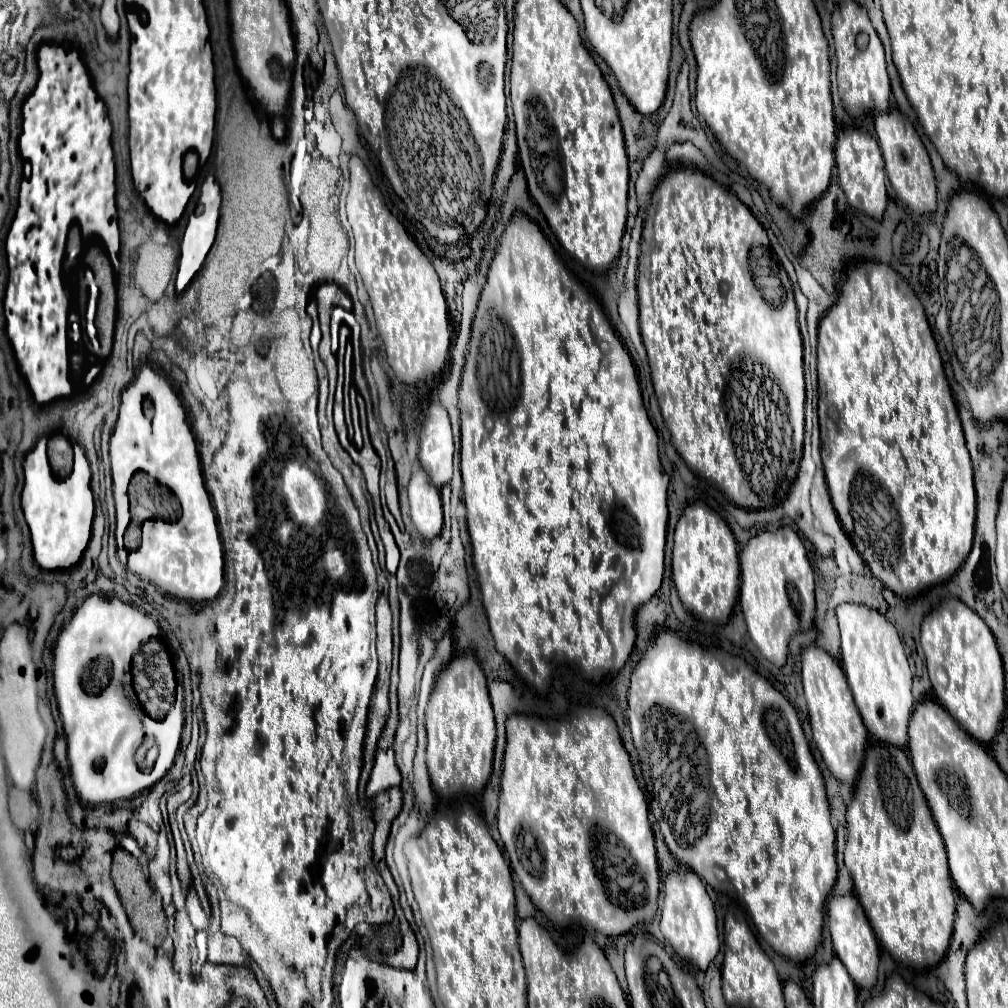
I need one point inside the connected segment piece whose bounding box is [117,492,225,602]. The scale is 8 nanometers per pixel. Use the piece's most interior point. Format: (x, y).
(185, 560)

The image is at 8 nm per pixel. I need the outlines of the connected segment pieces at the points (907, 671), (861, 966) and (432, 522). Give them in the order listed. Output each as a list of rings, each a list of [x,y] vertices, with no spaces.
[[[841,604],[837,620],[841,628],[841,666],[865,728],[885,744],[905,746],[907,722],[913,712],[911,668],[895,626],[877,610],[861,604]]]
[[[855,894],[835,896],[827,904],[827,926],[833,938],[835,954],[845,962],[845,968],[849,970],[849,976],[859,988],[873,988],[877,982],[877,964],[879,964],[879,942],[873,934],[873,928],[869,926],[869,920],[855,898]]]
[[[419,468],[409,482],[409,504],[415,528],[425,540],[435,538],[443,526],[441,490],[433,484],[431,476]]]

